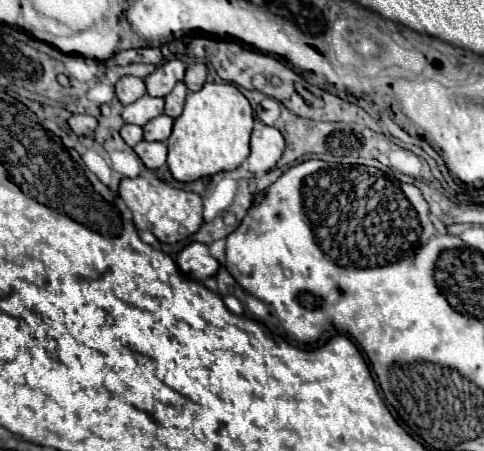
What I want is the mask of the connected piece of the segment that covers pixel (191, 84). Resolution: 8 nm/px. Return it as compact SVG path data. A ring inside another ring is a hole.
M196 62L196 64L190 64L186 68L186 76L184 76L184 84L188 90L200 90L202 84L206 82L206 66L202 62Z

